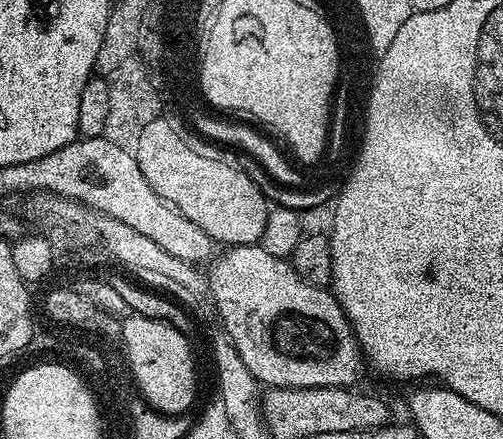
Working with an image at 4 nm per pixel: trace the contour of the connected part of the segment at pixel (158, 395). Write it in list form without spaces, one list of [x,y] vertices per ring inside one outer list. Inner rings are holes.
[[[132,314],[121,320],[122,338],[125,343],[124,355],[127,357],[136,391],[142,400],[152,409],[171,416],[179,416],[190,411],[193,399],[197,396],[197,364],[193,361],[193,348],[189,345],[190,337],[175,330],[155,318]]]

